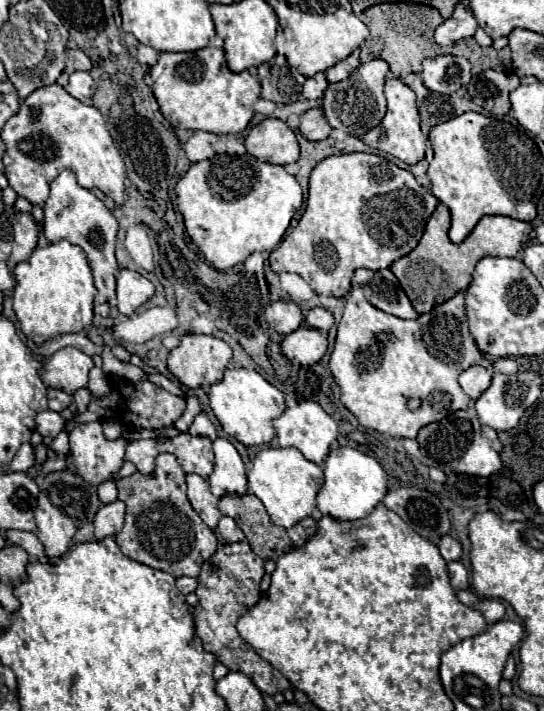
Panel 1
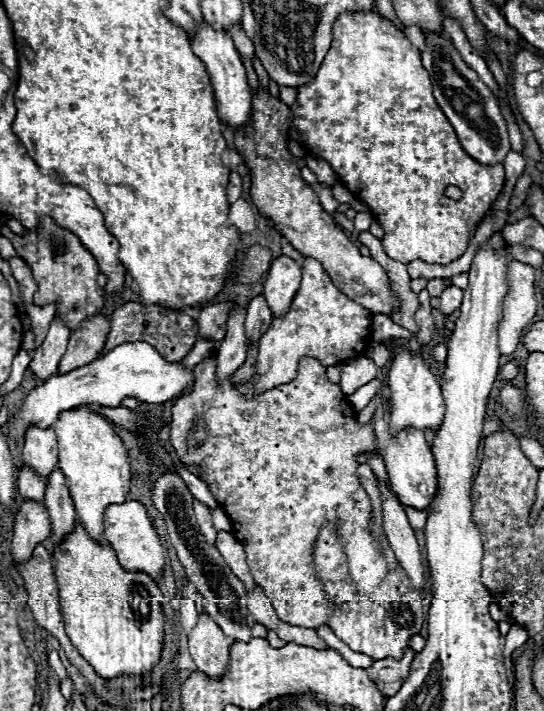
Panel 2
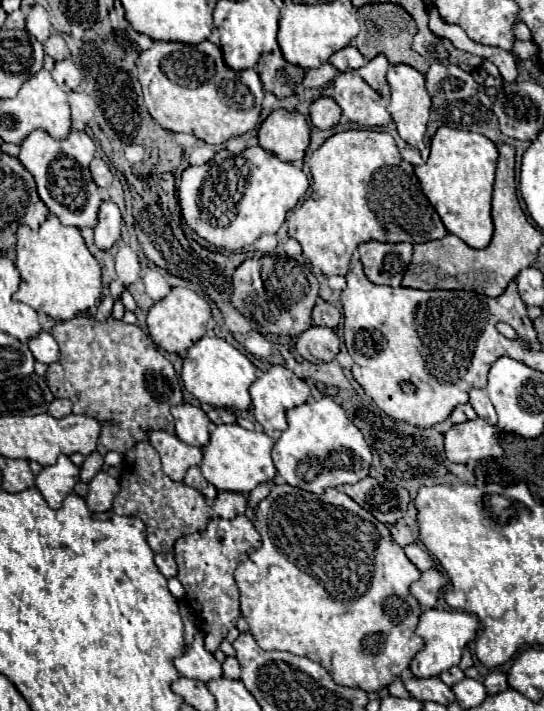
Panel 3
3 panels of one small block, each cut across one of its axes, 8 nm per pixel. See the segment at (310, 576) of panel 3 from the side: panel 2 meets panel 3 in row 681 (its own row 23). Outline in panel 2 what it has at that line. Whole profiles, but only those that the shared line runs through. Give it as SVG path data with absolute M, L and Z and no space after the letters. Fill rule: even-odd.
M374 10L344 12L334 22L332 36L334 36L332 46L330 46L318 74L308 84L302 84L302 86L296 88L296 100L290 106L290 110L292 110L290 128L294 128L300 134L300 144L304 146L308 156L322 158L324 162L328 162L332 166L332 170L336 172L336 176L340 178L340 182L344 184L344 188L350 190L356 200L370 206L372 216L384 228L382 244L384 244L386 254L392 260L402 262L402 264L408 264L412 260L424 260L428 264L450 264L450 262L458 260L466 250L470 230L474 226L478 226L486 218L486 214L490 212L490 204L496 200L496 196L500 194L500 190L504 186L504 168L502 168L502 164L480 166L476 160L468 158L468 154L462 150L462 146L460 146L460 142L456 138L456 132L452 130L452 124L448 122L448 118L444 118L444 112L440 110L440 106L436 106L436 100L432 96L432 84L428 82L428 72L422 68L422 62L420 62L420 50L414 44L410 44L406 34L402 30L398 30L388 18L384 18L380 12L374 12ZM450 184L458 186L464 192L462 200L450 200L448 196L444 196L444 188L450 186Z

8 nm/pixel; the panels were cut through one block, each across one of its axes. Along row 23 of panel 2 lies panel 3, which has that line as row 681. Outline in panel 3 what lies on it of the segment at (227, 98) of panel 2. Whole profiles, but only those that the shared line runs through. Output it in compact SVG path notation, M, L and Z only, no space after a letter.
M196 632L194 642L184 648L182 656L178 656L174 660L174 666L180 672L180 676L202 680L202 682L222 676L220 662L204 648L204 634L202 632Z

